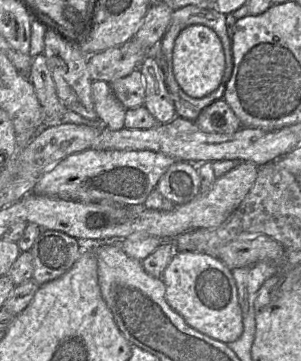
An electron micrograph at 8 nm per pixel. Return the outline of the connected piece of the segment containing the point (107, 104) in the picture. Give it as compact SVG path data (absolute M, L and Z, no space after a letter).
M93 81L91 93L95 111L102 125L111 130L124 128L127 109L115 97L110 84L105 81Z

